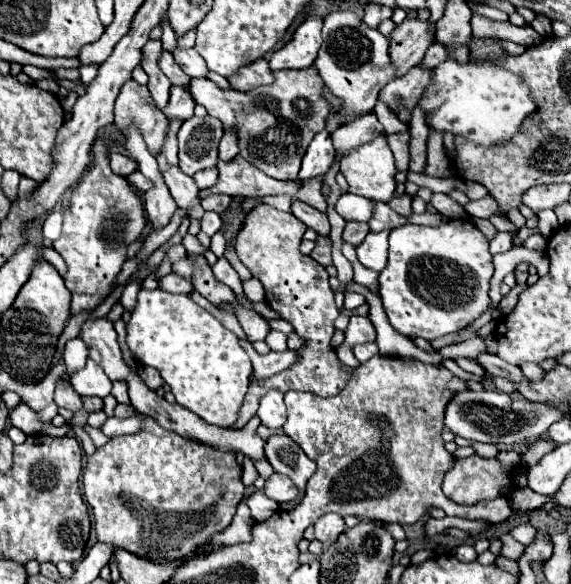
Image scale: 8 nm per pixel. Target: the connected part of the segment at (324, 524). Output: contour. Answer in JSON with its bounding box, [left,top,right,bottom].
[315,514,347,544]

